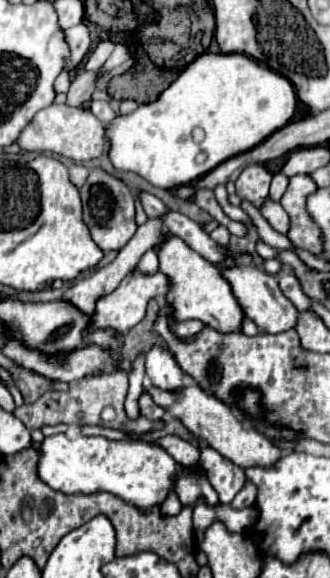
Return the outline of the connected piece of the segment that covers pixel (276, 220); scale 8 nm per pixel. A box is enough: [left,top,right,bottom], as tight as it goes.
[260,195,288,233]

